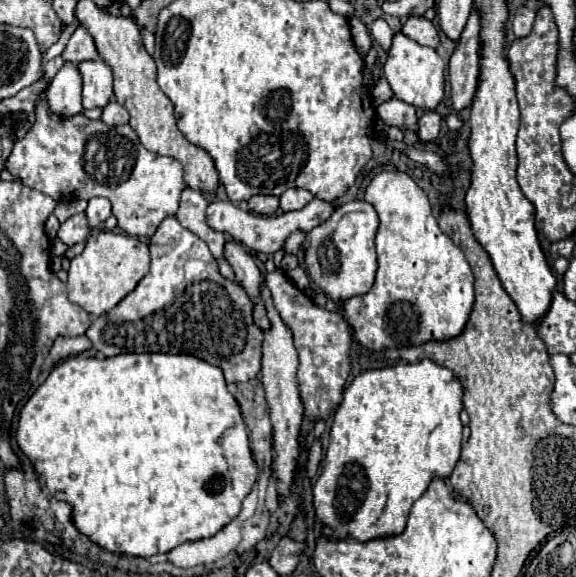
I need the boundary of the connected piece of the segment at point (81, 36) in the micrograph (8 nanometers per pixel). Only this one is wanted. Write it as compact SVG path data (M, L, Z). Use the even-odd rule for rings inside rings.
M79 26L73 32L73 36L71 36L71 40L69 40L69 44L67 44L67 48L63 50L61 56L65 60L73 62L73 64L79 64L83 60L97 60L99 52L95 48L95 42L93 42L91 34L83 26Z

